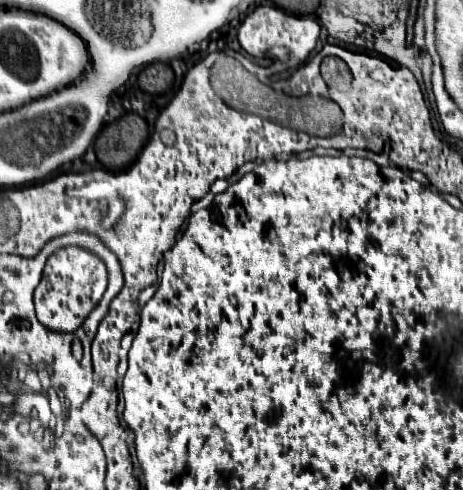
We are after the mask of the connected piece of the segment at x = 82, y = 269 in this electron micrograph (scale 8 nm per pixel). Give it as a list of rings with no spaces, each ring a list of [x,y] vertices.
[[[73,246],[61,248],[51,256],[51,260],[47,259],[41,281],[35,288],[33,301],[37,320],[53,332],[73,332],[99,304],[105,288],[107,270],[95,254]]]

